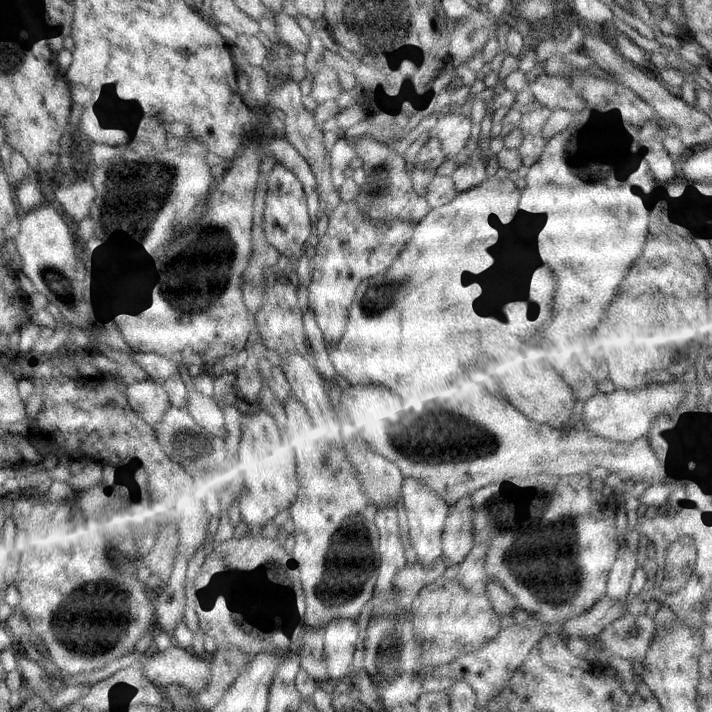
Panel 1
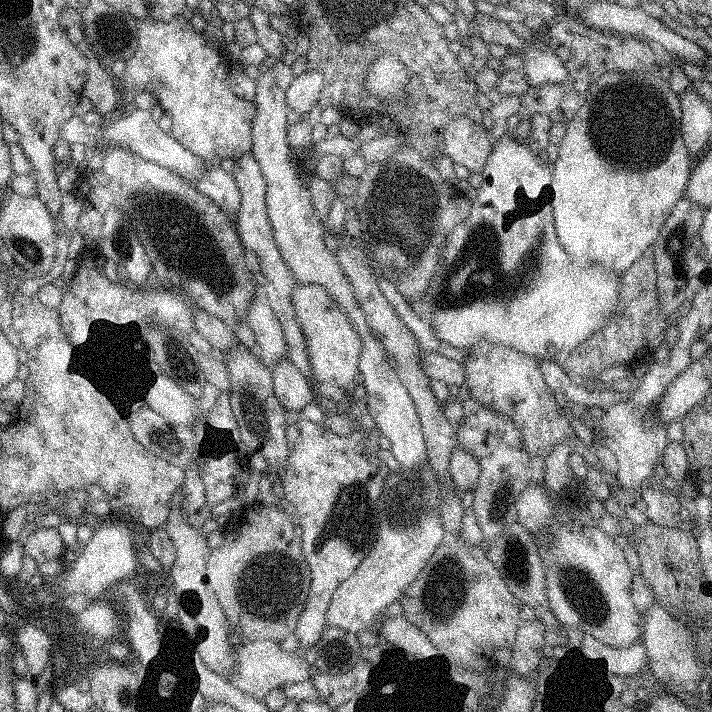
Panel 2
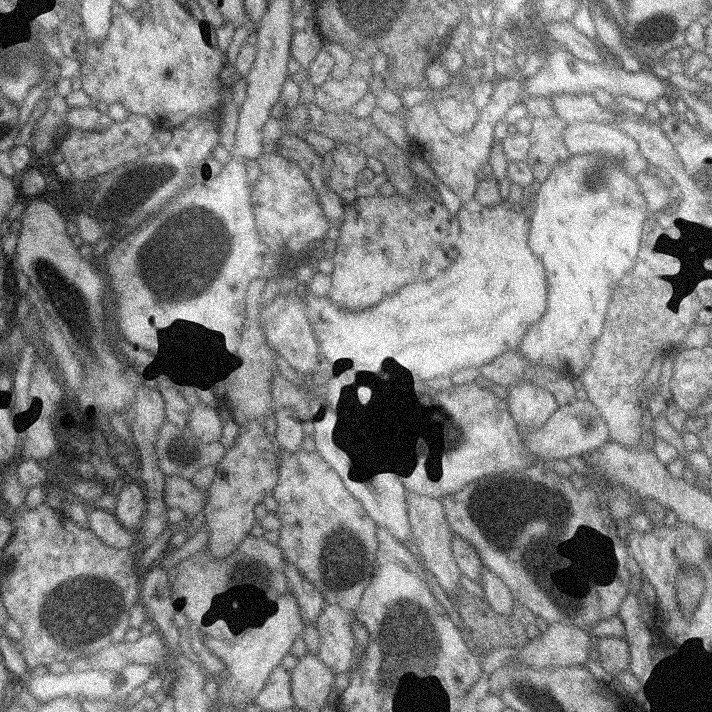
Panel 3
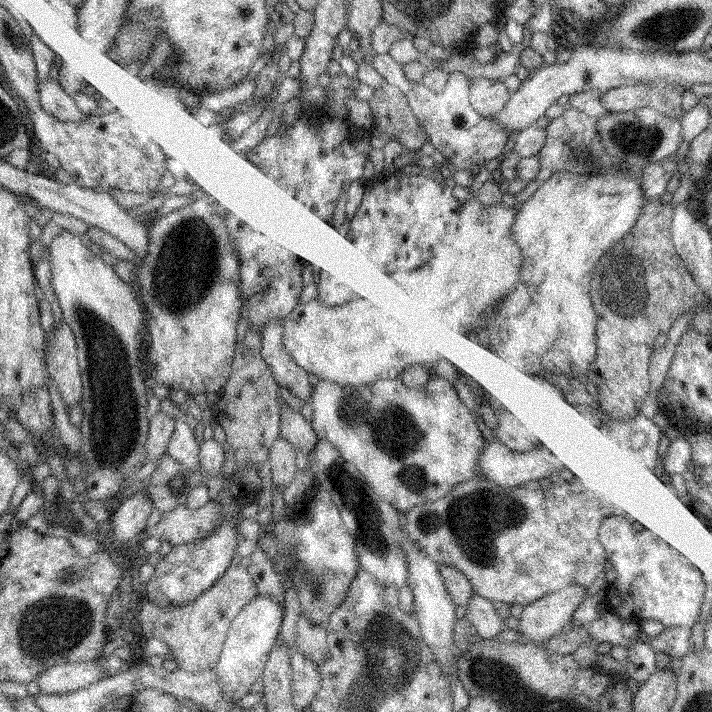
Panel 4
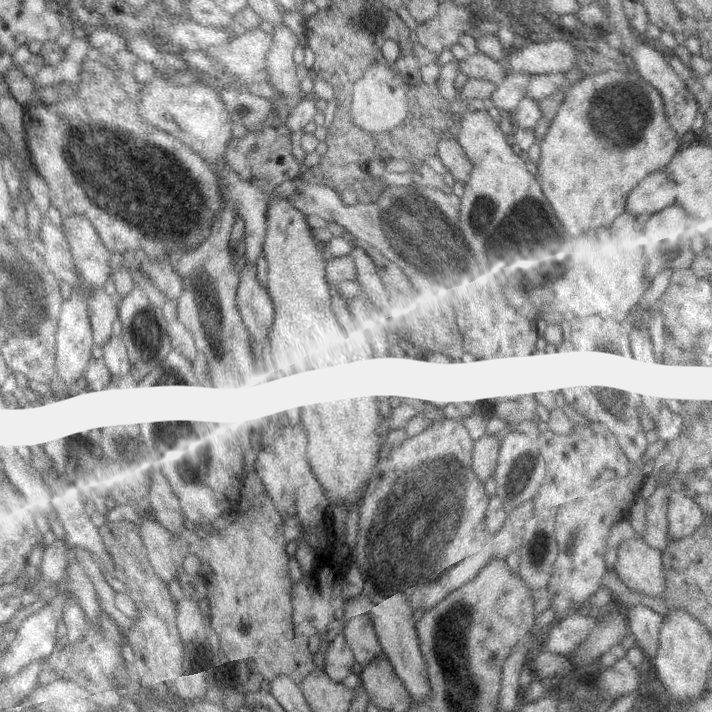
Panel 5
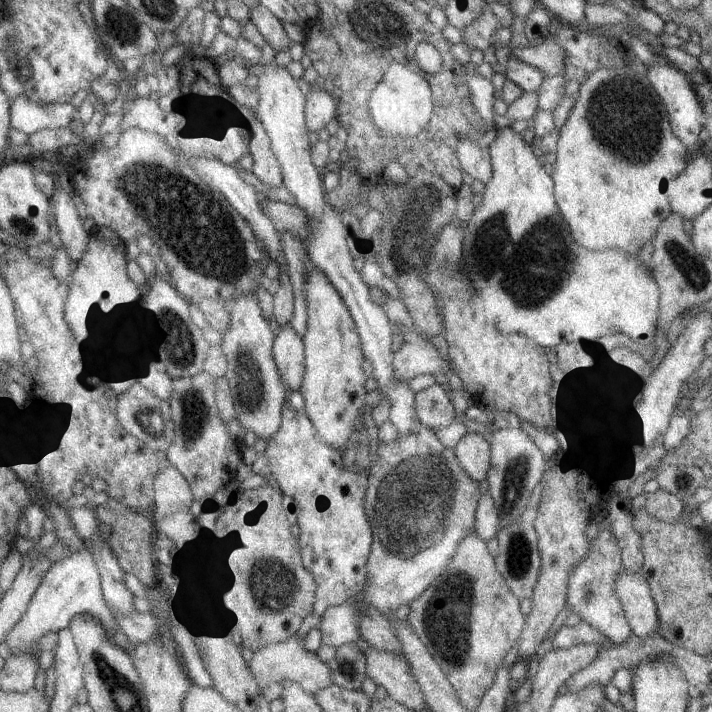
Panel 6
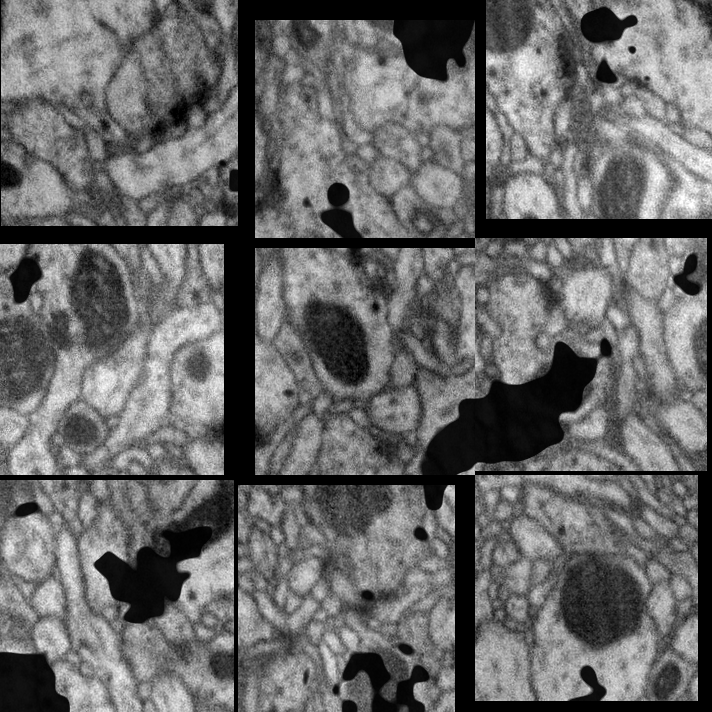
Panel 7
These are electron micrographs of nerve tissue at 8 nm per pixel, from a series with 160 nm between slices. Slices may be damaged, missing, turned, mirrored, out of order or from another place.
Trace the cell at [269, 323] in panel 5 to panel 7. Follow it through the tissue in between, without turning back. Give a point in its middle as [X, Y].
[51, 637]

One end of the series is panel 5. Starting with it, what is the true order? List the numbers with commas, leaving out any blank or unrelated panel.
5, 6, 2, 7, 1, 3, 4

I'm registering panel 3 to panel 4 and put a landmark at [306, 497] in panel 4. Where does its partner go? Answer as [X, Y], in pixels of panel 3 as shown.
[314, 481]

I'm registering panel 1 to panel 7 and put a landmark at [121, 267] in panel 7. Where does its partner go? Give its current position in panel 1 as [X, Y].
[378, 512]

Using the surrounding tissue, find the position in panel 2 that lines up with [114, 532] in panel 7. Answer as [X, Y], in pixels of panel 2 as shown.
[339, 286]

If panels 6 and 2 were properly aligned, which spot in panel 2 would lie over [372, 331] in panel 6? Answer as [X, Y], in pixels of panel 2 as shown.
[365, 333]

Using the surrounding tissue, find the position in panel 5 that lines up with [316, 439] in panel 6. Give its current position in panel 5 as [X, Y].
[312, 461]

